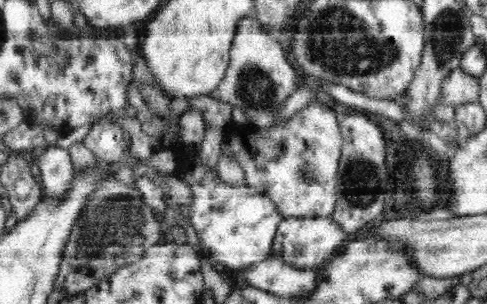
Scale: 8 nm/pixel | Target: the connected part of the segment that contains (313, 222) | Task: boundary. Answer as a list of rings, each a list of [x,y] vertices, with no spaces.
[[[332,216],[284,218],[278,226],[271,256],[300,269],[319,269],[336,255],[338,247],[350,237],[352,235],[346,234],[344,228]]]

